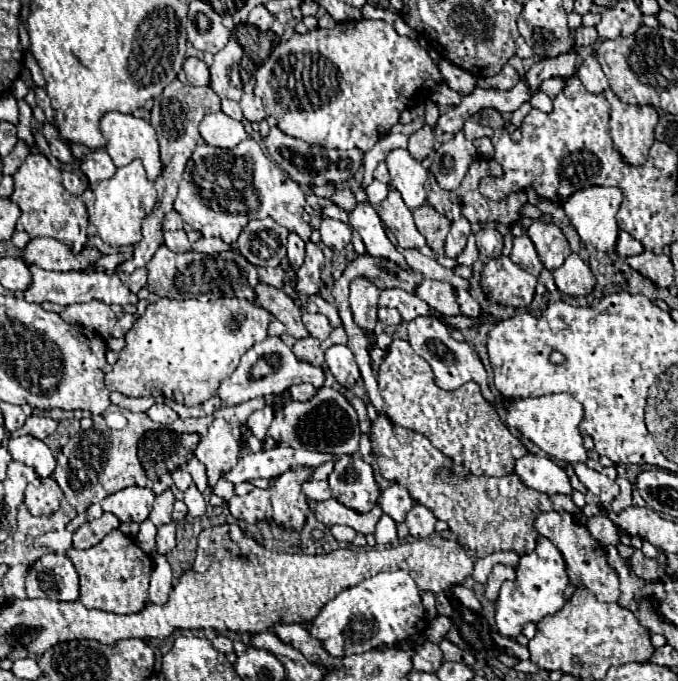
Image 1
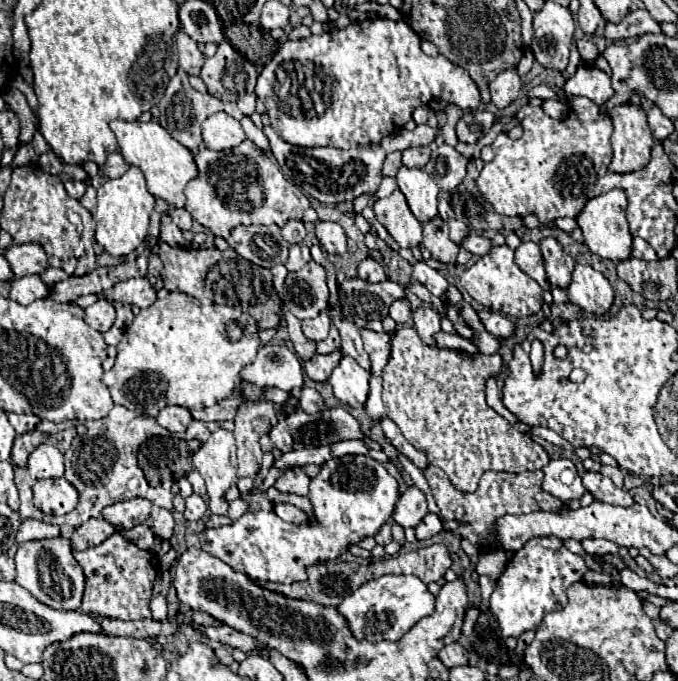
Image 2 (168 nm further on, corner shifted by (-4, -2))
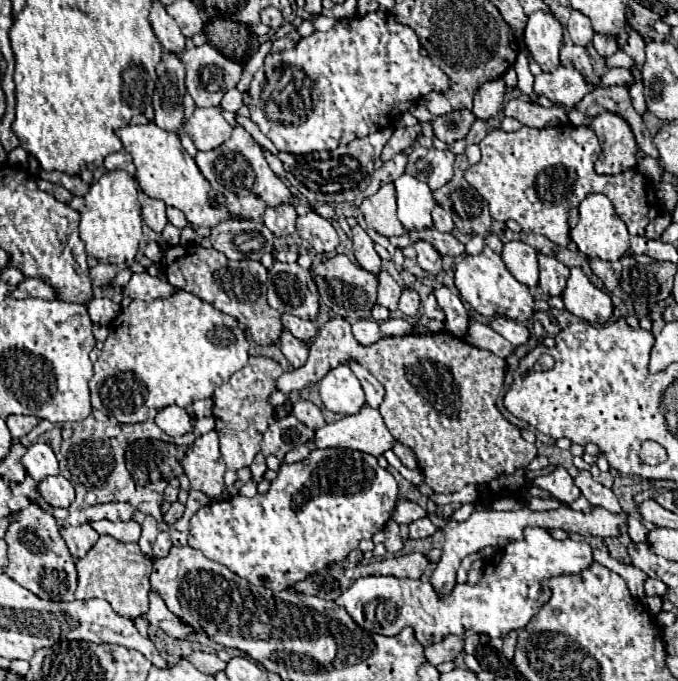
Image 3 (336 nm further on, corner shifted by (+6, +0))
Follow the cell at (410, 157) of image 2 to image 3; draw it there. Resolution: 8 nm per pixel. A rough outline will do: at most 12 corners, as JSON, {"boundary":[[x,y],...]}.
{"boundary":[[395,155],[373,173],[371,185],[353,203],[373,195],[381,185],[405,173],[407,155]]}

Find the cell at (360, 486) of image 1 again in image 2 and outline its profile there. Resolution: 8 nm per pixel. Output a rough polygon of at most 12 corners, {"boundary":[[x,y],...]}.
{"boundary":[[375,459],[311,481],[315,527],[273,511],[201,531],[251,579],[305,581],[391,519],[399,487]]}

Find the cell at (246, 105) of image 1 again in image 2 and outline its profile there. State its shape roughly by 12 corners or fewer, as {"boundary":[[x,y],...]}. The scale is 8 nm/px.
{"boundary":[[247,93],[237,101],[243,115],[255,113],[255,93]]}

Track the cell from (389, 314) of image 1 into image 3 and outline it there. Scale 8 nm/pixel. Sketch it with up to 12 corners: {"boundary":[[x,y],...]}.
{"boundary":[[379,271],[377,301],[395,311],[401,285],[387,271]]}

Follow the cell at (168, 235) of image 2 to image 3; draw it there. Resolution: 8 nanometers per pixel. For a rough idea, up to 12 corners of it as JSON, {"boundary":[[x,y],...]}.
{"boundary":[[139,193],[141,217],[155,233],[167,225],[165,203]]}

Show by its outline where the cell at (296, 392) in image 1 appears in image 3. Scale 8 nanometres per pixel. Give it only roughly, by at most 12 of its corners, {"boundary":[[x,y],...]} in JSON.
{"boundary":[[303,399],[295,401],[293,413],[313,431],[325,427],[319,407]]}

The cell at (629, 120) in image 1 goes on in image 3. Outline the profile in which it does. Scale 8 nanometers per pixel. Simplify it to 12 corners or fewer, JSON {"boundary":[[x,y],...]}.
{"boundary":[[601,113],[589,127],[603,147],[599,175],[637,165],[625,119]]}

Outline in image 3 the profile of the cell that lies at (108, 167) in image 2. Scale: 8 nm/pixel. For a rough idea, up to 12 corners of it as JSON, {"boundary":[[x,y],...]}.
{"boundary":[[125,151],[107,155],[109,171],[123,169],[135,177],[135,165]]}

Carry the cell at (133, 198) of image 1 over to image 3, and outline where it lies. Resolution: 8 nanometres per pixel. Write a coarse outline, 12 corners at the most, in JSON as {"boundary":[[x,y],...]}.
{"boundary":[[107,171],[85,195],[81,241],[99,263],[141,241],[137,181]]}

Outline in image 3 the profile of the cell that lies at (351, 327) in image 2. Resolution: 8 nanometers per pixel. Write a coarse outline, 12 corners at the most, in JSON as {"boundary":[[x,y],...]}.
{"boundary":[[349,367],[361,381],[367,405],[377,409],[385,397],[381,385],[365,367]]}

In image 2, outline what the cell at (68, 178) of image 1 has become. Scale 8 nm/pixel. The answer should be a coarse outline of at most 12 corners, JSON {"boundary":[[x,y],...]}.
{"boundary":[[65,181],[73,199],[81,199],[87,185],[83,181]]}

